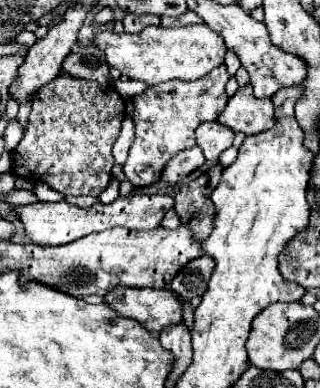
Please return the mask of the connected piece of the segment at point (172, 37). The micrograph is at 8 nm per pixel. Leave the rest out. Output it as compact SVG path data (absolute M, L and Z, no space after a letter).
M206 23L186 25L186 27L162 27L148 25L140 33L114 33L112 29L102 29L92 41L106 55L106 63L118 69L130 79L156 85L170 79L200 79L220 63L224 63L226 45L218 33L214 33Z

